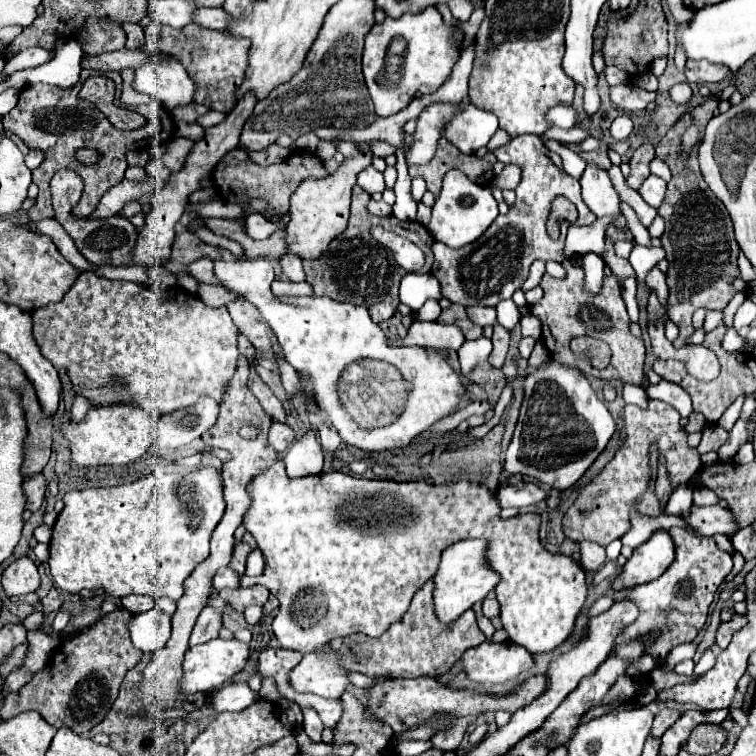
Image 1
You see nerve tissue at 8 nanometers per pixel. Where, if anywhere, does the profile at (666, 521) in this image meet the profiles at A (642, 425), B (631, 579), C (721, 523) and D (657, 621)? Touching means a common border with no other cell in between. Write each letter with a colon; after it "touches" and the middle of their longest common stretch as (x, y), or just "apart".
A: touches (640, 514)
B: touches (650, 536)
C: touches (689, 525)
D: touches (682, 528)

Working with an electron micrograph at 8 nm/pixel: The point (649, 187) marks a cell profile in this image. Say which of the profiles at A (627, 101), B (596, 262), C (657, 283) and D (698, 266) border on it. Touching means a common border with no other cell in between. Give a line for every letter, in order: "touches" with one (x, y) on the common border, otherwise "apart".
A: apart
B: apart
C: apart
D: touches (665, 195)

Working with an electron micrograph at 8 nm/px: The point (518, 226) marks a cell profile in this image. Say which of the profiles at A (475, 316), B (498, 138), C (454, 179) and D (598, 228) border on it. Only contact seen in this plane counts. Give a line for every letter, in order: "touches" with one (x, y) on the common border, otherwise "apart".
A: touches (480, 305)
B: touches (502, 145)
C: touches (470, 242)
D: touches (585, 225)

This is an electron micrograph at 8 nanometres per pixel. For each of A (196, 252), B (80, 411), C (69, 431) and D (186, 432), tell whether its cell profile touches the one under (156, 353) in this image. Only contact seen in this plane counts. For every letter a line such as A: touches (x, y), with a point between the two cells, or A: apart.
A: touches (186, 291)
B: touches (84, 397)
C: touches (122, 403)
D: touches (194, 404)

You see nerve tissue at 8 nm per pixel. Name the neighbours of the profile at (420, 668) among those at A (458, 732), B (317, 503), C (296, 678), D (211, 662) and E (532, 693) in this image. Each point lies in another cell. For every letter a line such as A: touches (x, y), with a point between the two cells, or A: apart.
A: apart
B: touches (386, 630)
C: touches (338, 658)
D: apart
E: touches (412, 678)

